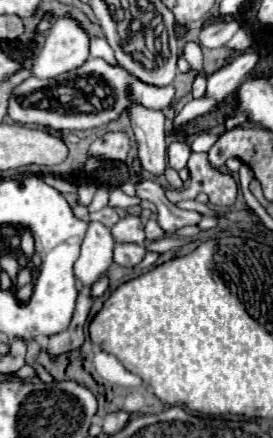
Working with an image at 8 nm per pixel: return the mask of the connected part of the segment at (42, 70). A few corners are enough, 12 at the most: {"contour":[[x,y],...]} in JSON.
{"contour":[[60,16],[32,72],[58,76],[90,56],[90,36],[74,16]]}

